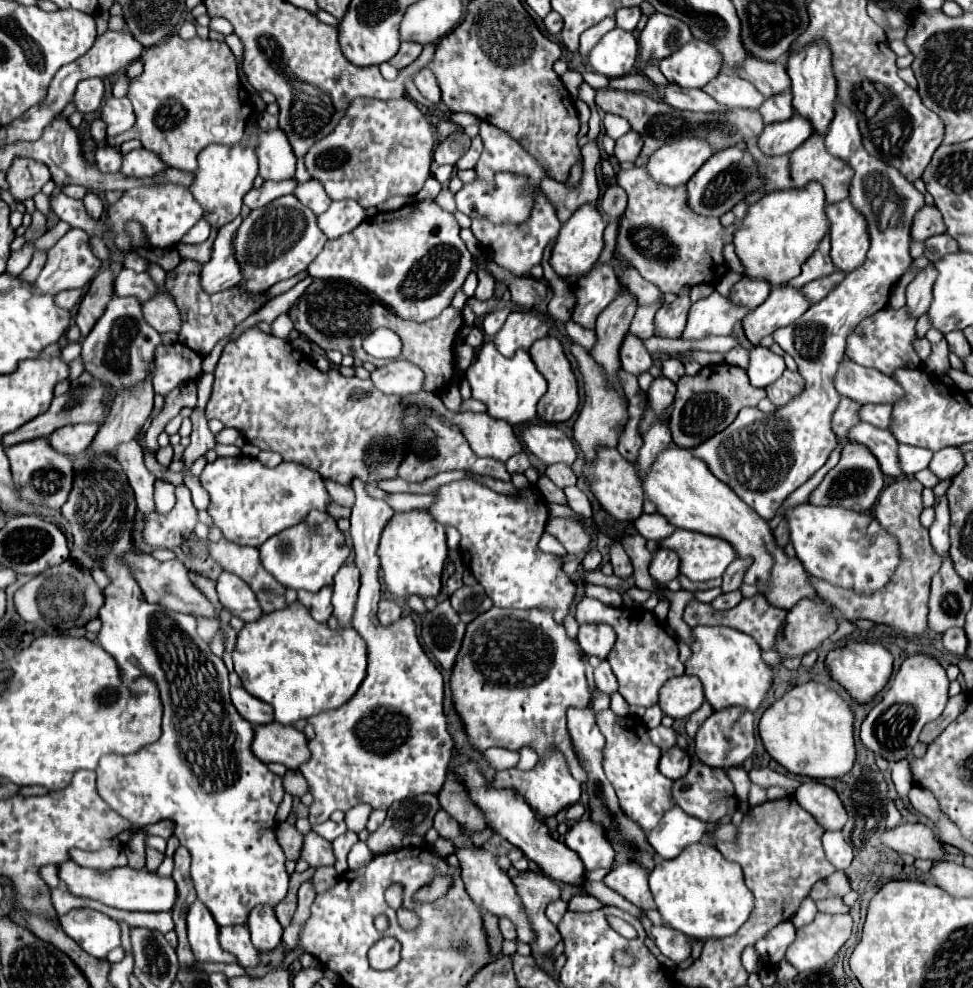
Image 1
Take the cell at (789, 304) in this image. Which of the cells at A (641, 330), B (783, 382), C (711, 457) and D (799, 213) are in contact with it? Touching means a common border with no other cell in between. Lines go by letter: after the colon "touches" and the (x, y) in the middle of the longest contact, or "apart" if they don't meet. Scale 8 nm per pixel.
A: apart
B: apart
C: touches (794, 321)
D: touches (781, 286)

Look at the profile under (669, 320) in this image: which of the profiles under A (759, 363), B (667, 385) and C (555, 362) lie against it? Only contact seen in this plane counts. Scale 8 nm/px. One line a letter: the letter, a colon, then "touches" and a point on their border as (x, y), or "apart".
A: apart
B: apart
C: apart

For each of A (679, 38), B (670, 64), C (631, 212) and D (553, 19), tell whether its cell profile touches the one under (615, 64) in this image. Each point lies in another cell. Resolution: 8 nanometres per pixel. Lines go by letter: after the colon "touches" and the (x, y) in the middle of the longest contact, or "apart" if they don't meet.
A: touches (639, 46)
B: apart
C: apart
D: apart

